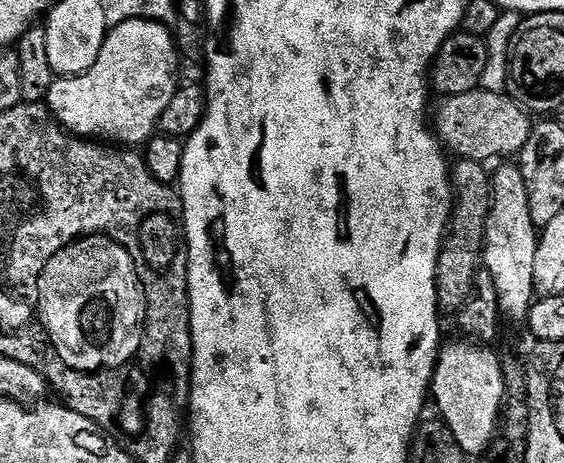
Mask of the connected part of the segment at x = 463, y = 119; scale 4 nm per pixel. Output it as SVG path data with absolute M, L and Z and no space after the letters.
M477 89L459 95L447 95L442 101L434 115L433 126L441 146L446 149L451 147L458 159L471 159L486 165L489 159L514 157L525 149L532 130L531 116L509 94Z

